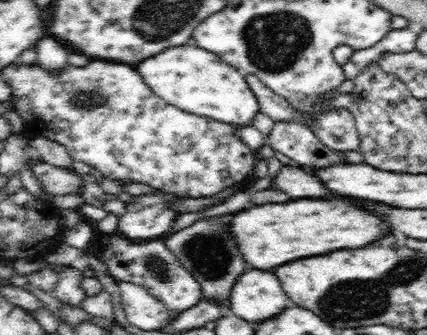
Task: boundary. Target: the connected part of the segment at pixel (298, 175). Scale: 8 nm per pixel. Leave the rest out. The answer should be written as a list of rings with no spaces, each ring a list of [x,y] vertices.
[[[296,165],[285,166],[284,169],[281,169],[281,174],[276,176],[274,186],[294,198],[302,198],[302,196],[312,196],[312,198],[340,197],[329,194],[307,168]]]

